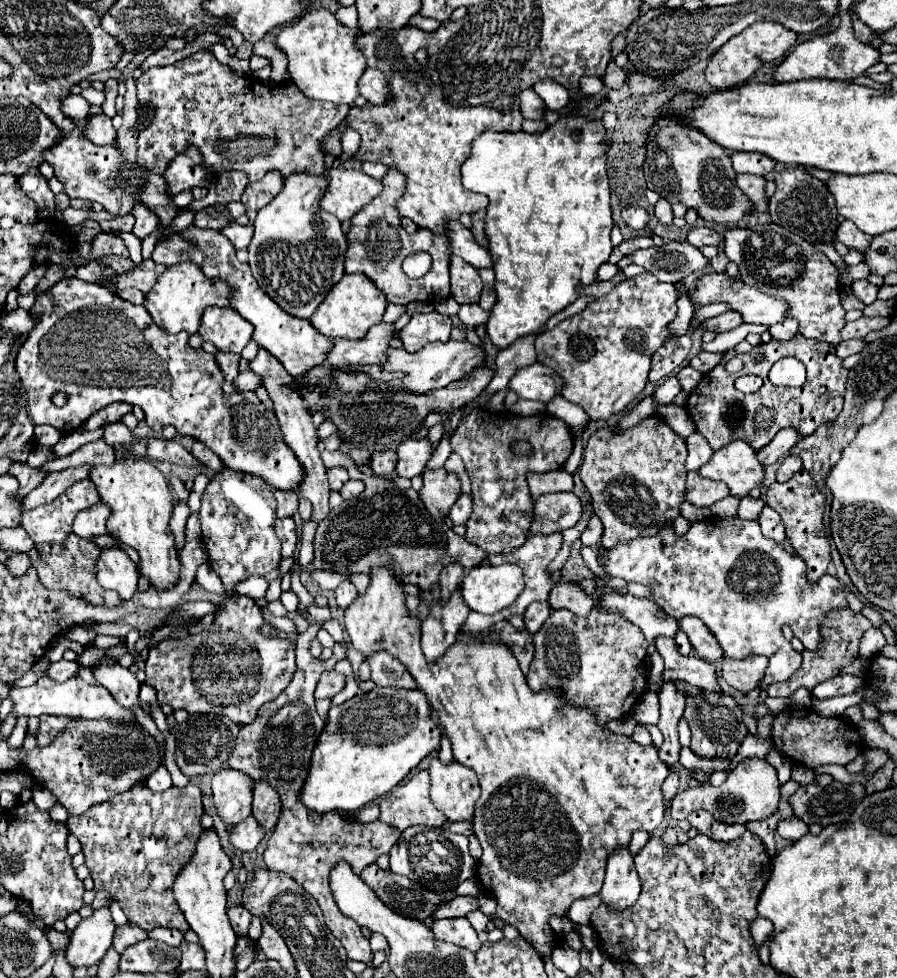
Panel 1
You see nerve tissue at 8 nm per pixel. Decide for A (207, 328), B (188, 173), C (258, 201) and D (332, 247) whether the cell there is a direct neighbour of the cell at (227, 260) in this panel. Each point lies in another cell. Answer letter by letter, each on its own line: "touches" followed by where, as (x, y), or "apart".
A: touches (243, 318)
B: apart
C: apart
D: touches (271, 298)

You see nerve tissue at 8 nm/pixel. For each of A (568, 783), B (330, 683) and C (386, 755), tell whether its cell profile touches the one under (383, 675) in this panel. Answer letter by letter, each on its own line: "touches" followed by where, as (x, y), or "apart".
A: touches (399, 661)
B: apart
C: touches (396, 687)

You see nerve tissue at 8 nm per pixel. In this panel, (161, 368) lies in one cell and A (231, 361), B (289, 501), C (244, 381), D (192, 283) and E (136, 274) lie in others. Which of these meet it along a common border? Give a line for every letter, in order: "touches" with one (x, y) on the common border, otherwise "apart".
A: touches (219, 366)
B: touches (285, 491)
C: touches (245, 390)
D: touches (160, 327)
E: touches (108, 287)

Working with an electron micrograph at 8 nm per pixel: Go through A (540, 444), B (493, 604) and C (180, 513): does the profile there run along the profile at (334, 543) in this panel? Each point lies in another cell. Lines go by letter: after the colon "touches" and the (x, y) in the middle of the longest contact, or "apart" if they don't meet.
A: touches (476, 544)
B: touches (476, 565)
C: apart

